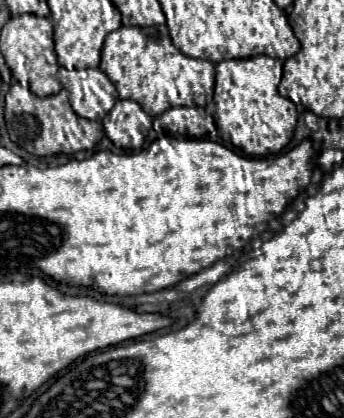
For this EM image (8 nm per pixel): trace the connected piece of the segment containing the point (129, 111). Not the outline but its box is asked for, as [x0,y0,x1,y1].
[102,101,152,149]

